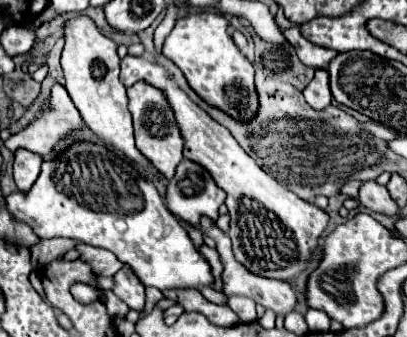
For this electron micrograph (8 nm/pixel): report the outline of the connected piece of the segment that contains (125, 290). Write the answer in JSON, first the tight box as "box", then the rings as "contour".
{"box":[115,267,145,311],"contour":[[[123,267],[117,275],[115,275],[115,293],[129,305],[129,309],[135,311],[143,311],[145,309],[145,287],[141,285],[141,281],[131,273],[129,267]]]}

